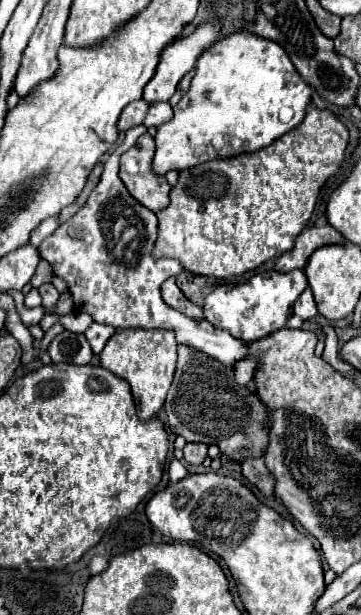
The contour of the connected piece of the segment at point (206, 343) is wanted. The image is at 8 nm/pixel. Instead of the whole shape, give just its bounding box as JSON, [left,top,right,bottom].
[39,124,247,364]

